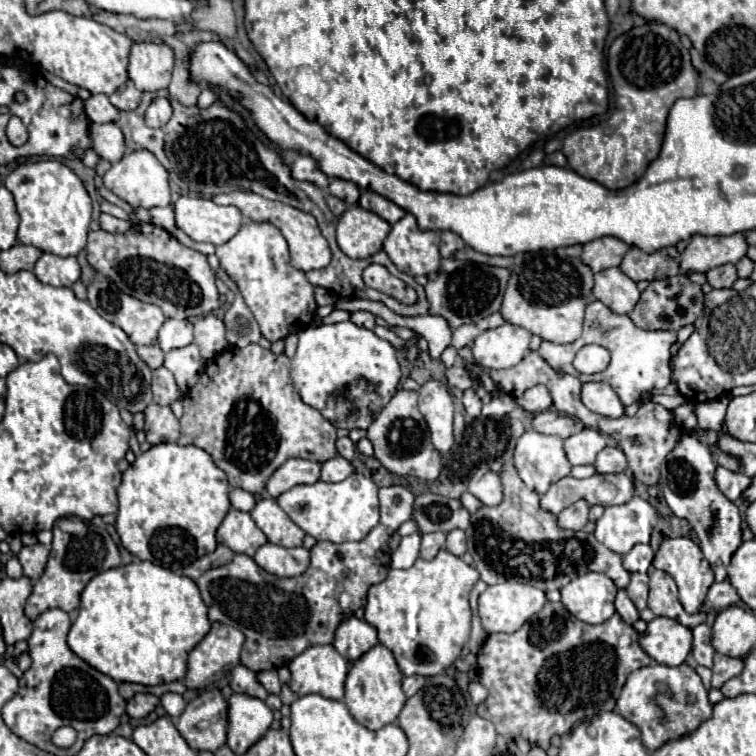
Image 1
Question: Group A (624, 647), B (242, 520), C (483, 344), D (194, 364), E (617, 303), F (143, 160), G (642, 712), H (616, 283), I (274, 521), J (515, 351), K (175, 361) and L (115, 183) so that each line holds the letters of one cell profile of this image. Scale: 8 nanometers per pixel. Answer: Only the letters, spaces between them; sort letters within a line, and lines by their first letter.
A
B
C J
D K
E H
F L
G
I

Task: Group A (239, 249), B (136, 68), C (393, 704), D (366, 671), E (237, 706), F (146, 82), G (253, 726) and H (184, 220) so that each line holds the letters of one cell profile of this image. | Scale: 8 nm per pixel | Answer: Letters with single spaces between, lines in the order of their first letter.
A
B F
C D
E G
H

